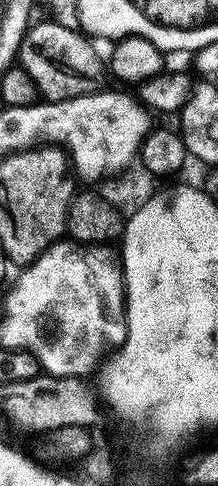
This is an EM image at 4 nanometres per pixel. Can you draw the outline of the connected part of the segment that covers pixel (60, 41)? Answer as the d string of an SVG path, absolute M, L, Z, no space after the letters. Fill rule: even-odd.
M54 20L47 22L34 21L29 29L25 32L25 39L21 41L19 51L19 64L35 80L40 97L46 102L62 102L68 98L78 98L84 94L92 94L98 88L106 85L107 79L107 62L104 57L97 55L97 50L89 42L80 29L64 27Z

